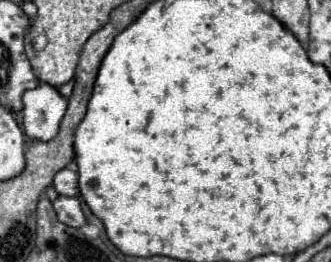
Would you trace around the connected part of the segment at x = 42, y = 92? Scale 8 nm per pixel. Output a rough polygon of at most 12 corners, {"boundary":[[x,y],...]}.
{"boundary":[[40,83],[24,93],[24,131],[50,141],[68,99]]}

